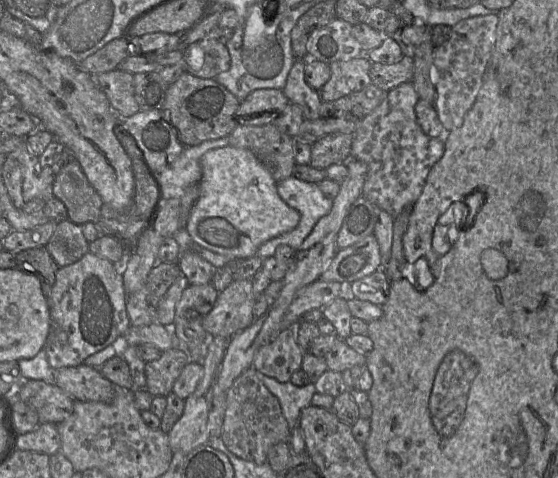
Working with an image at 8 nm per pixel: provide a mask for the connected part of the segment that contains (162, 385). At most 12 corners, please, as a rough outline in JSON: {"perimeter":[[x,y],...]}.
{"perimeter":[[178,349],[146,363],[146,387],[167,397],[189,364]]}

